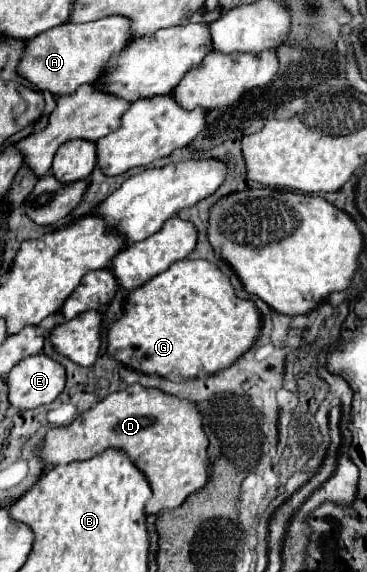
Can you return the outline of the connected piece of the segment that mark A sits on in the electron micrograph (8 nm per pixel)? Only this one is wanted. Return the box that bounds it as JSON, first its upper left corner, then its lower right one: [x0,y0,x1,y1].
[17,16,133,96]

